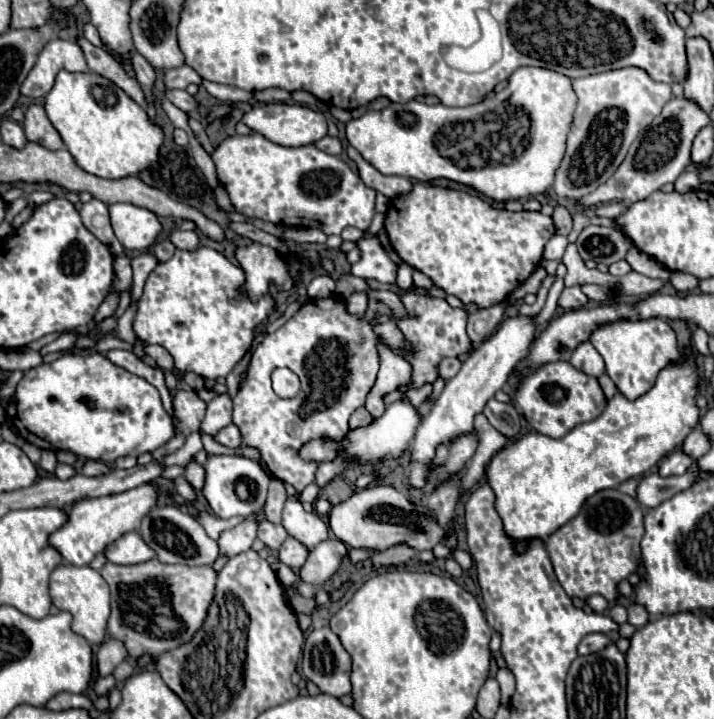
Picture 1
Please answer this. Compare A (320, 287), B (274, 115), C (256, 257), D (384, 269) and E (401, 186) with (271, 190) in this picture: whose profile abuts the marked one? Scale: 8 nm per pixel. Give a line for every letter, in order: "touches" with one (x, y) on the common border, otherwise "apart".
A: apart
B: touches (281, 144)
C: apart
D: touches (370, 223)
E: touches (366, 184)

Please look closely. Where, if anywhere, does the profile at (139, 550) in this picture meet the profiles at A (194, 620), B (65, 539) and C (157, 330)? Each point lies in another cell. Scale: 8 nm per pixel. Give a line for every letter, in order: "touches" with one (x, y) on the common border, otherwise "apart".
A: touches (131, 564)
B: touches (118, 538)
C: apart

